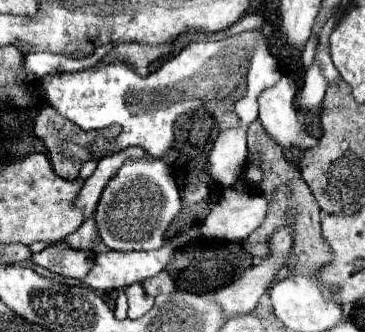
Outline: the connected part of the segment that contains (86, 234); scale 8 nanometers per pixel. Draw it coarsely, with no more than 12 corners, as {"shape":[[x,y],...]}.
{"shape":[[90,216],[76,234],[64,242],[74,250],[92,250],[98,238],[96,220]]}

